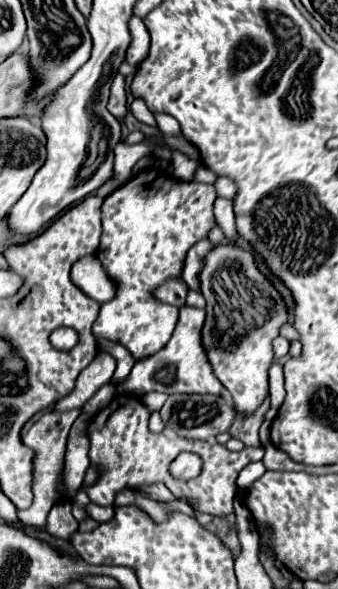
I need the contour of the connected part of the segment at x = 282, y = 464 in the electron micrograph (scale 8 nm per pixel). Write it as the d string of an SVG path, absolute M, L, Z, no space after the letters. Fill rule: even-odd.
M266 447L266 455L262 459L262 463L266 465L266 469L272 471L306 471L306 473L322 473L320 467L304 467L302 463L292 463L292 459L288 459L288 455L282 455L280 451L276 451L276 447Z

